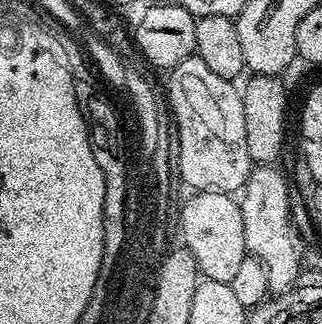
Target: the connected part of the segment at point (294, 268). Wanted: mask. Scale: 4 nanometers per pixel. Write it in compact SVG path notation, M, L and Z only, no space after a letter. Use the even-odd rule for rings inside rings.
M276 165L253 166L243 191L238 195L247 254L263 265L268 289L272 293L283 293L296 286L304 267L303 249L306 244L306 239L300 236L299 229L292 224L292 195L288 192L288 179L278 168Z

